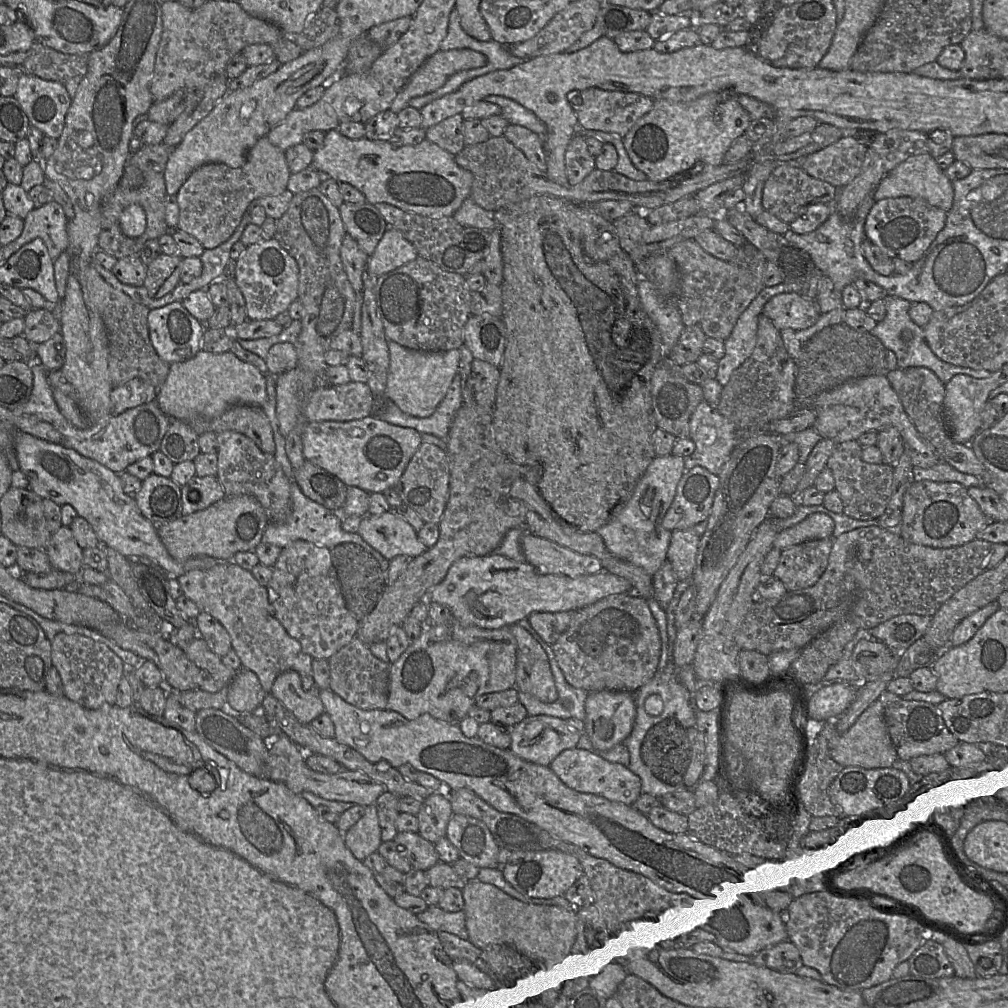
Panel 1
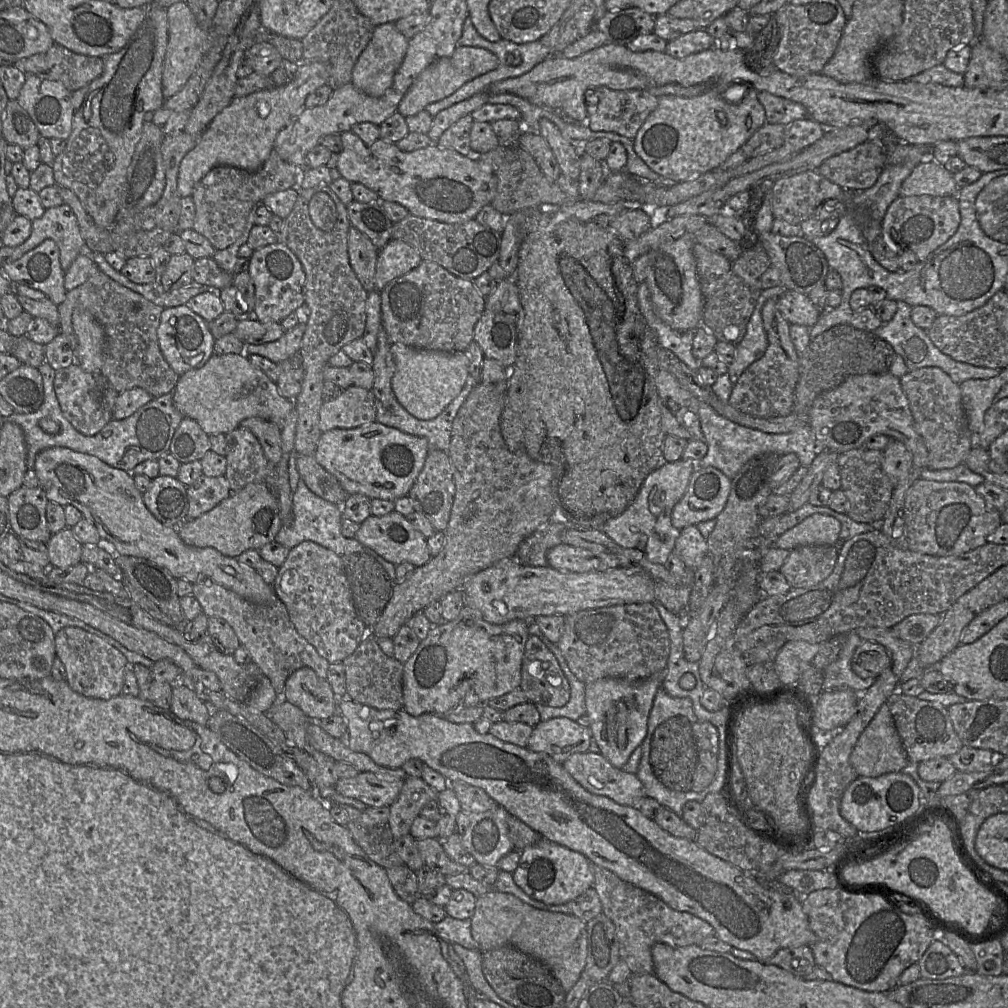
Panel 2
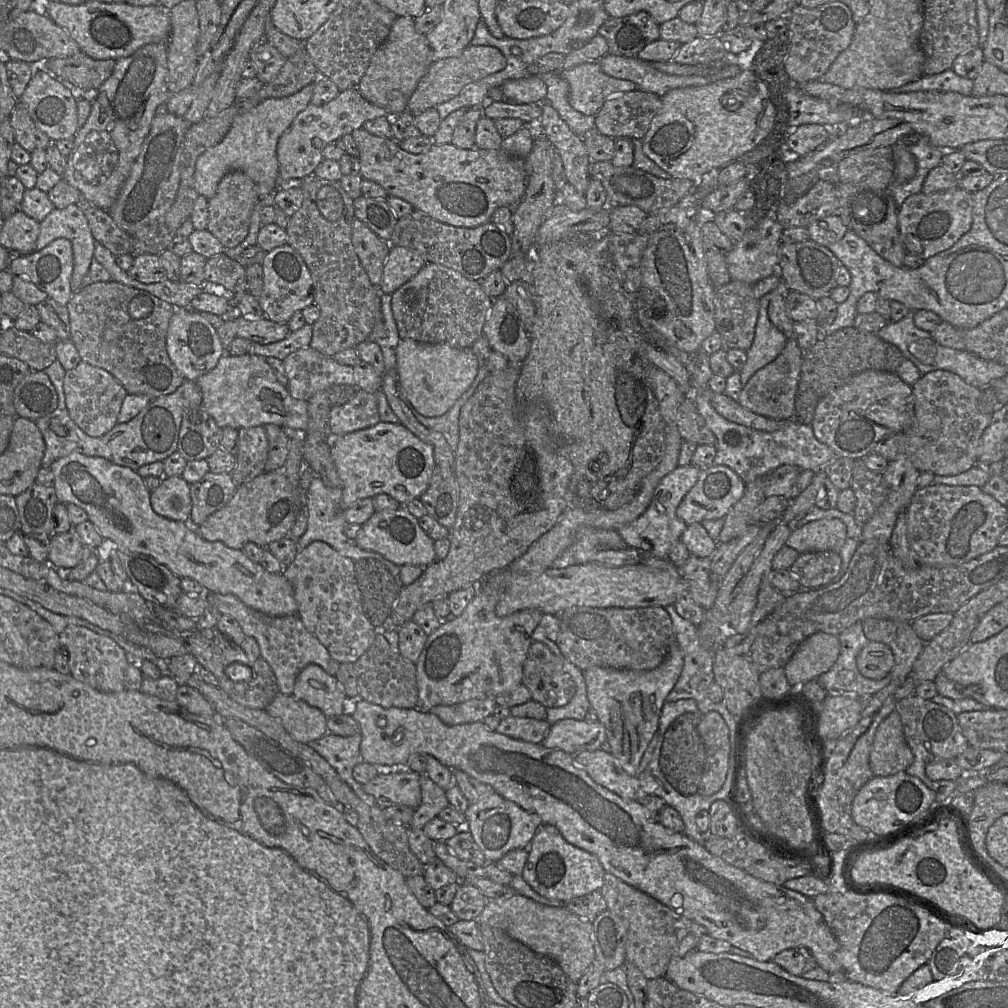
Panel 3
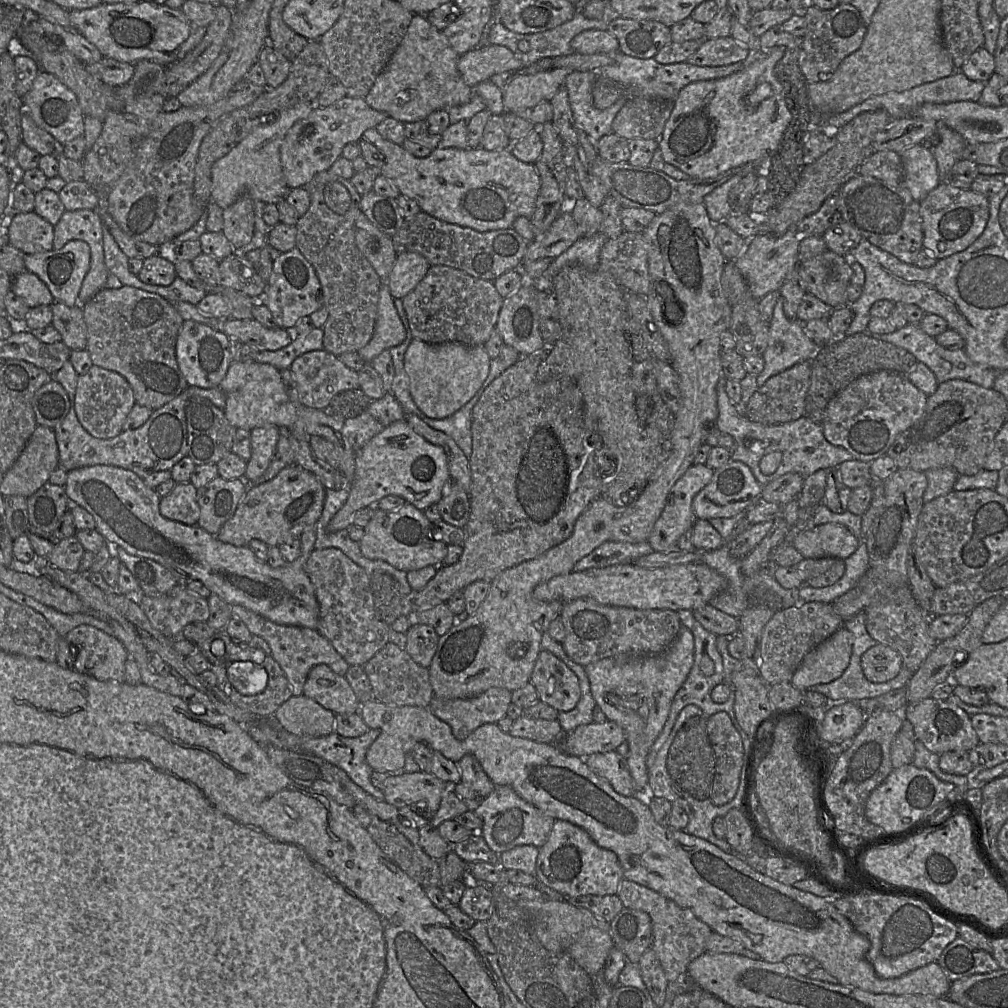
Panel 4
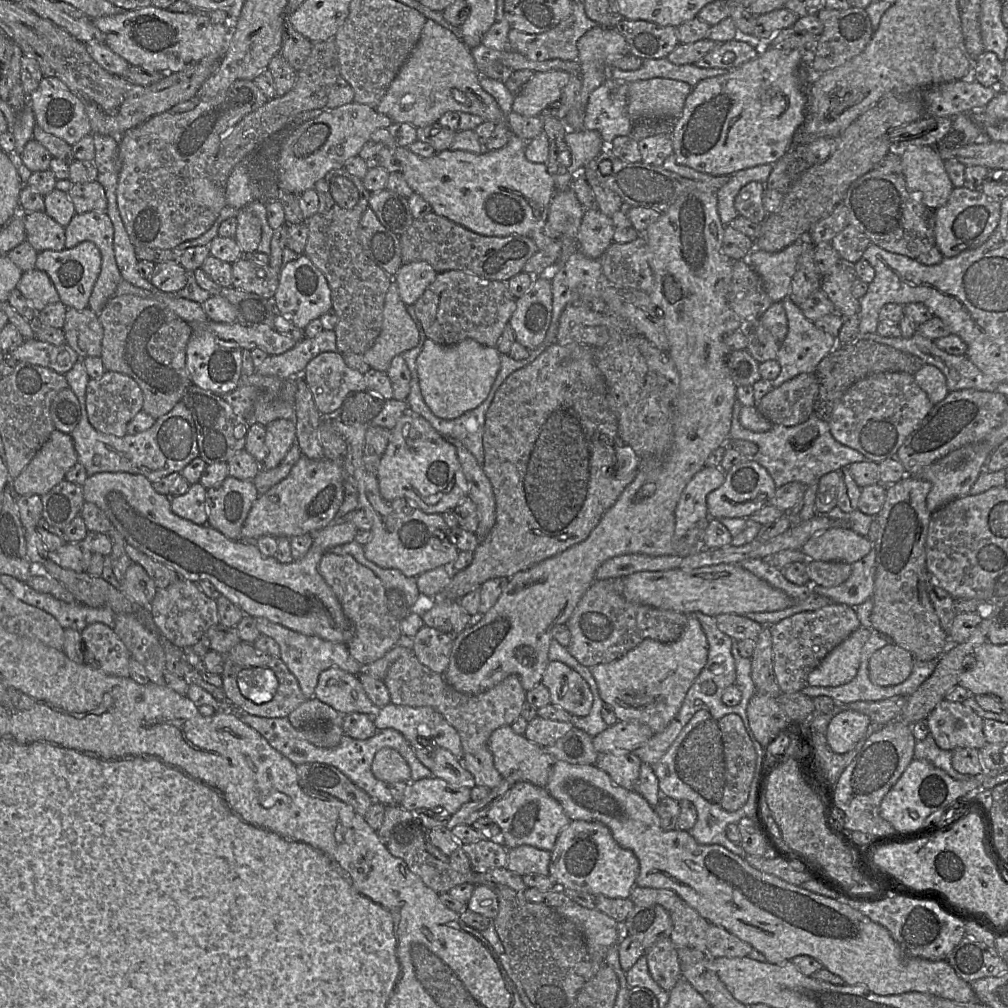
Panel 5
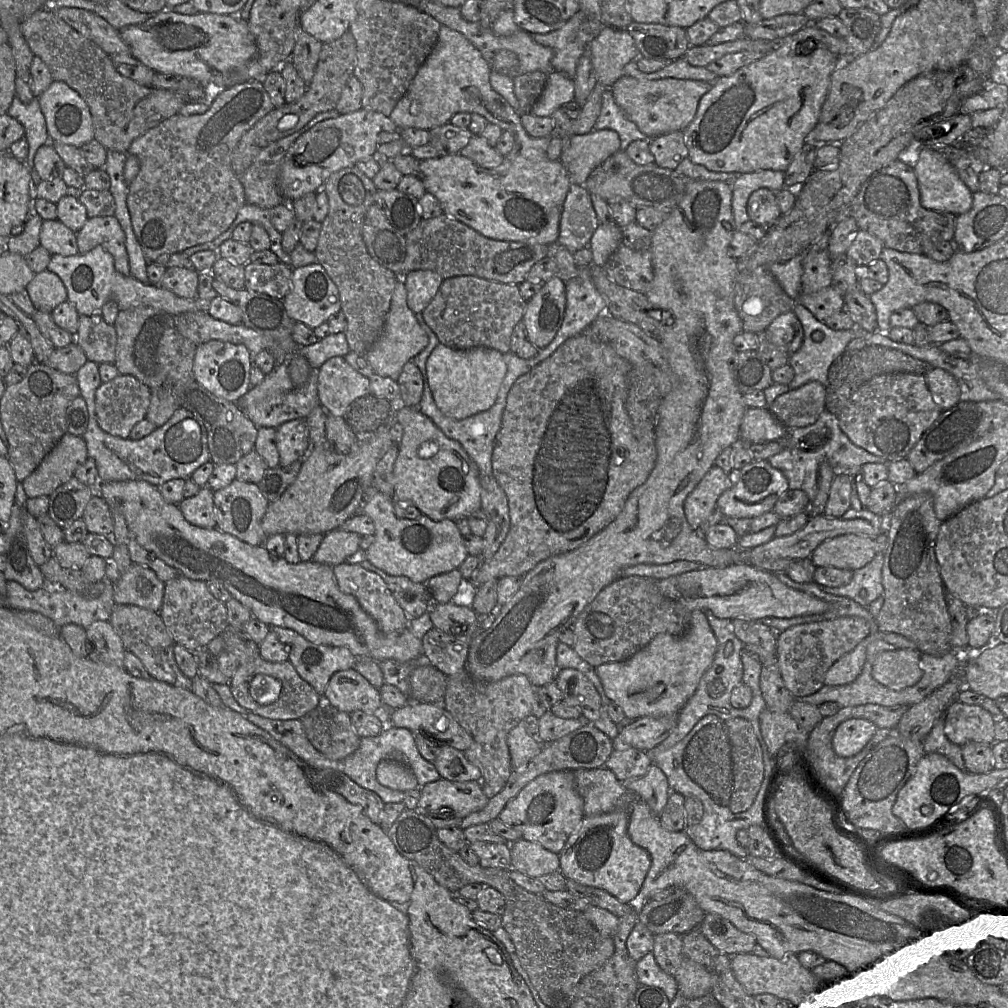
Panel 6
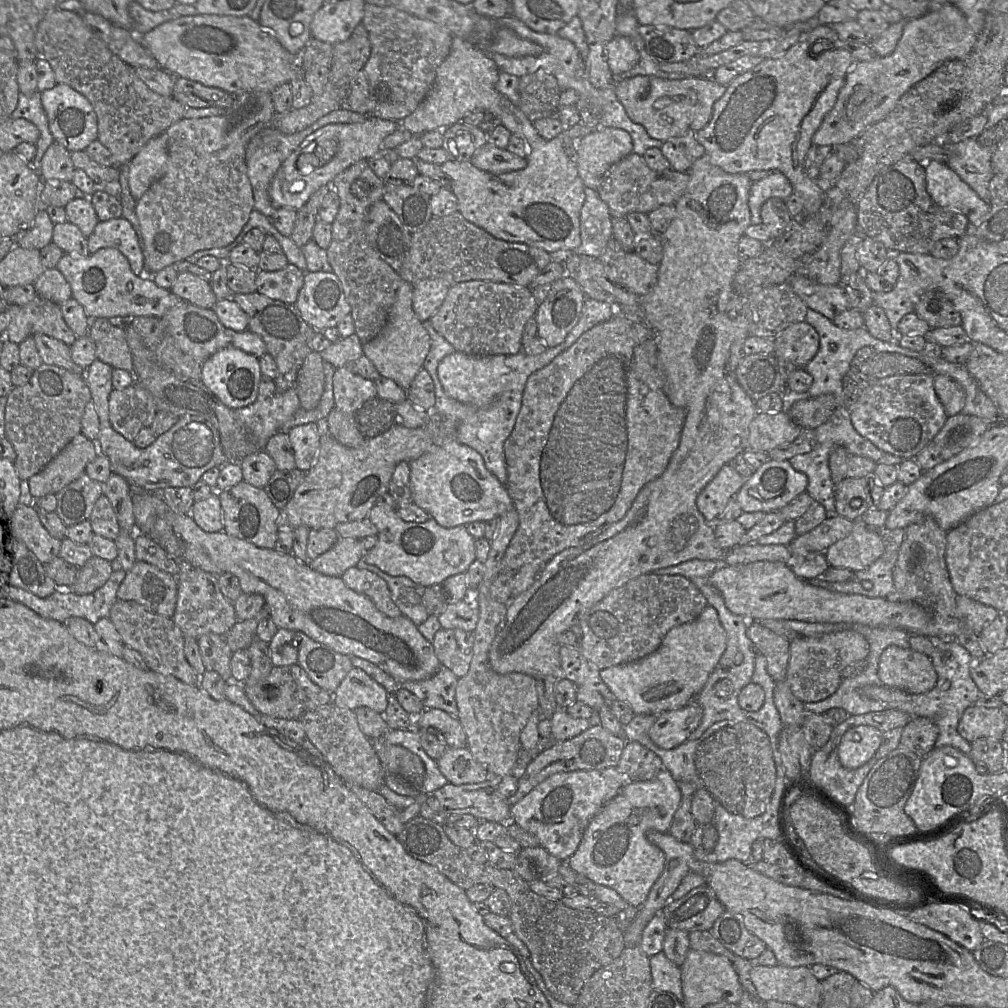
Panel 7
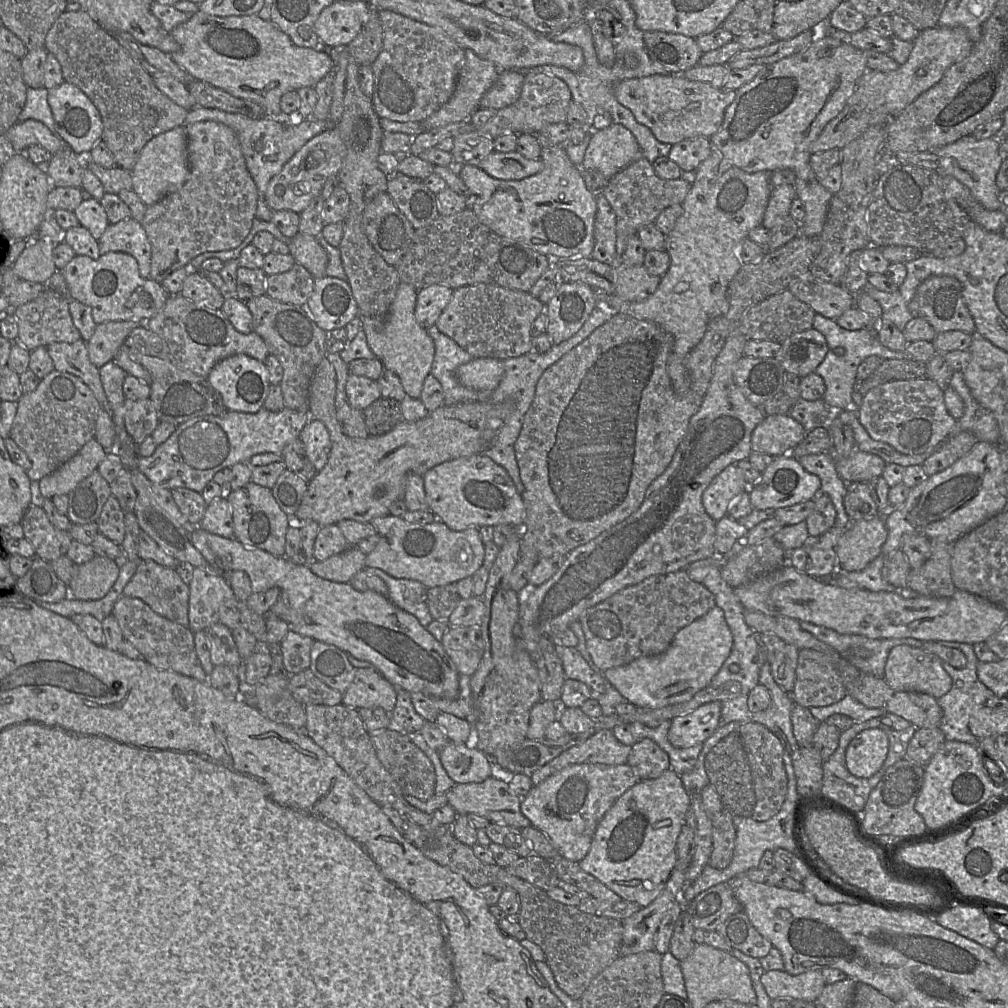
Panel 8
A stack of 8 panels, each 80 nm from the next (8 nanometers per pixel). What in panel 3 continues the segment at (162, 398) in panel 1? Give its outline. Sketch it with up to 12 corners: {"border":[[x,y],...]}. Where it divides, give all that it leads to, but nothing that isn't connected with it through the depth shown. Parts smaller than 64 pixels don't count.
{"border":[[224,354],[195,383],[224,428],[303,434],[307,402],[265,358]]}

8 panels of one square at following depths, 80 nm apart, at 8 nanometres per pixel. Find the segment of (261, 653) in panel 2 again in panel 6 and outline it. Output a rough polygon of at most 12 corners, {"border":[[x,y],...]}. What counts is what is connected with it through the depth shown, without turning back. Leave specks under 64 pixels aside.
{"border":[[288,628],[270,631],[288,661],[320,695],[334,673],[351,669],[346,647],[315,644]]}

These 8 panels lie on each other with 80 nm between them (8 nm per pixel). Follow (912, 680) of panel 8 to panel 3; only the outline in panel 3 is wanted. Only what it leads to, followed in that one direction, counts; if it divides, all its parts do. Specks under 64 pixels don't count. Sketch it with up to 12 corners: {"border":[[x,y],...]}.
{"border":[[870,642],[856,663],[862,676],[881,680],[895,660],[889,646]]}

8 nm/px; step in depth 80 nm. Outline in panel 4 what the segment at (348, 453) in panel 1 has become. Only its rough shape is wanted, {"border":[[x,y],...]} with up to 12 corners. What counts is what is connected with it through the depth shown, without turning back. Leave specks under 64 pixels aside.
{"border":[[405,419],[356,452],[348,498],[327,526],[388,495],[421,511],[451,479],[440,446]]}

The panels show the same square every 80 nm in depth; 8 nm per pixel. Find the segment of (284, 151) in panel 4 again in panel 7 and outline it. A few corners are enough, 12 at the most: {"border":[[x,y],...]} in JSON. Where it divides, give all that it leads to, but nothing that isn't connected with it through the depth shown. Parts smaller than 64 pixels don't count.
{"border":[[394,120],[328,124],[281,164],[275,208],[311,195],[381,150]]}

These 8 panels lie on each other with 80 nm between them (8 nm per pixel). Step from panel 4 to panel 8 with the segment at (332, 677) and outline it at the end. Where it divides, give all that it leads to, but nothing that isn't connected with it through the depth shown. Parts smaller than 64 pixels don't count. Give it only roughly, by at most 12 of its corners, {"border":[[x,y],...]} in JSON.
{"border":[[374,667],[357,668],[342,705],[391,713],[398,688]]}

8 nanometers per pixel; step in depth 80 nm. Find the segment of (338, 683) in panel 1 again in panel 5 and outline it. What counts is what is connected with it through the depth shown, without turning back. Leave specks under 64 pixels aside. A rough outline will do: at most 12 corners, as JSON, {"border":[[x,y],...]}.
{"border":[[412,653],[382,680],[395,705],[436,708],[447,682]]}

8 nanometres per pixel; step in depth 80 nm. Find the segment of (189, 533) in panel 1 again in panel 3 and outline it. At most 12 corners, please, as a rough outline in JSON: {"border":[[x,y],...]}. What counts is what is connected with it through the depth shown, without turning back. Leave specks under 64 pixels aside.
{"border":[[285,468],[193,527],[233,549],[287,537],[305,503]]}

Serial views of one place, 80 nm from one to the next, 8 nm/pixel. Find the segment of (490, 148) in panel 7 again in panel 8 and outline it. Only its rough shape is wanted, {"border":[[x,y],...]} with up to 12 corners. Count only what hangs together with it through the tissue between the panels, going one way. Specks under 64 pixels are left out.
{"border":[[491,152],[478,166],[500,180],[521,180],[543,168],[520,153]]}

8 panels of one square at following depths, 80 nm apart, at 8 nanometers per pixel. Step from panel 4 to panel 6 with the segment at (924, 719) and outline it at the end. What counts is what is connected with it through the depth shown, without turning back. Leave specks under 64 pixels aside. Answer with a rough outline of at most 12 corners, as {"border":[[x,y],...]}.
{"border":[[955,700],[942,720],[953,744],[995,743],[996,719]]}

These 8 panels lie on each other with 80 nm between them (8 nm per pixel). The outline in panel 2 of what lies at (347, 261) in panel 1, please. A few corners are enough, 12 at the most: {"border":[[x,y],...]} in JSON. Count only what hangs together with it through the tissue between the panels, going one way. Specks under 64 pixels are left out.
{"border":[[350,226],[347,250],[363,288],[375,290],[379,249]]}

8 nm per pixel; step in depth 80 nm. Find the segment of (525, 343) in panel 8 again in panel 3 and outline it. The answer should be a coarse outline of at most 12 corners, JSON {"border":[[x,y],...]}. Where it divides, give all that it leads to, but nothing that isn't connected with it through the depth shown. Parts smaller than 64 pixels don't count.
{"border":[[426,262],[391,294],[400,339],[470,348],[493,303]]}

